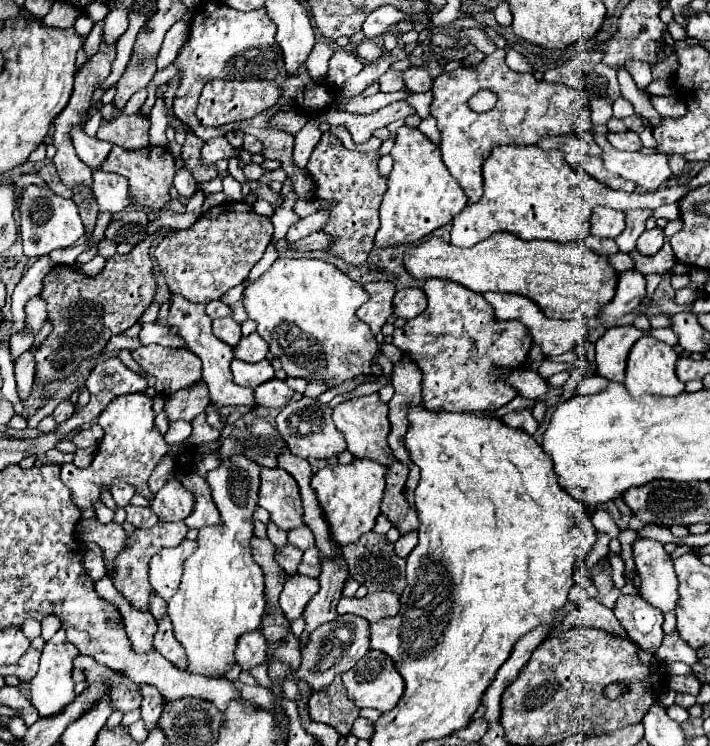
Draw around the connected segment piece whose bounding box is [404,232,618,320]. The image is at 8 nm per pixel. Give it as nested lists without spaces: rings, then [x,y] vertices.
[[[496,232],[472,248],[456,248],[454,244],[444,242],[442,238],[432,236],[424,240],[422,244],[410,246],[410,250],[406,250],[404,268],[408,270],[412,278],[452,280],[478,294],[492,290],[492,292],[512,292],[512,294],[526,296],[532,302],[536,302],[548,318],[560,318],[560,320],[594,318],[596,310],[604,306],[604,302],[610,302],[616,290],[616,282],[618,282],[618,274],[616,270],[612,270],[612,266],[608,266],[608,258],[594,254],[582,244],[560,244],[560,242],[550,242],[550,240],[520,240],[520,236],[512,232]]]

